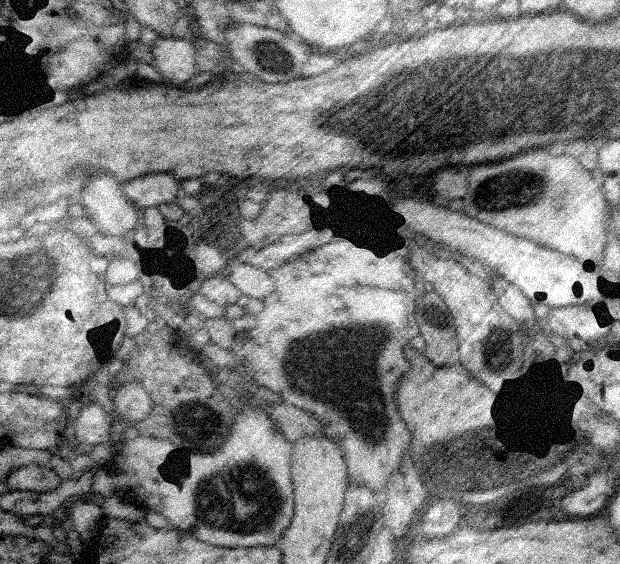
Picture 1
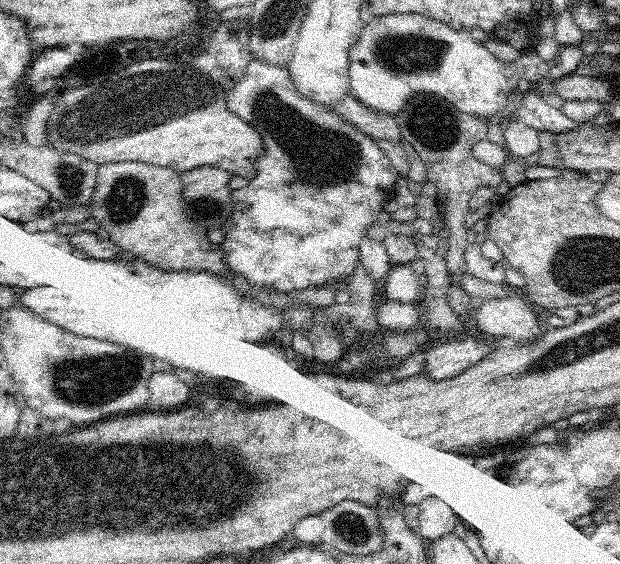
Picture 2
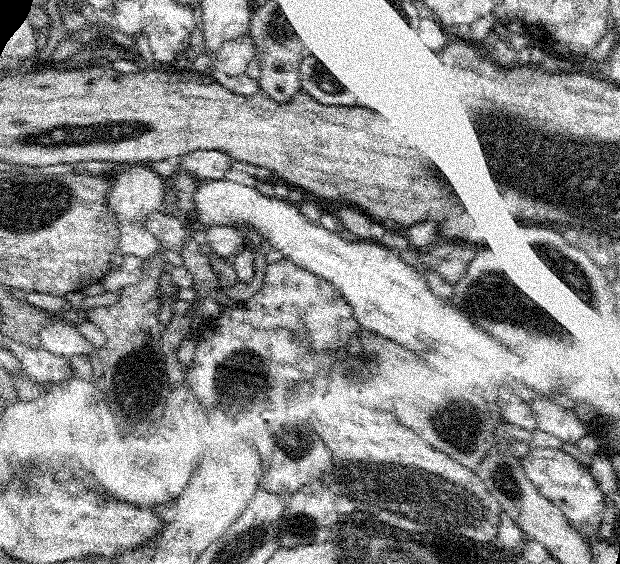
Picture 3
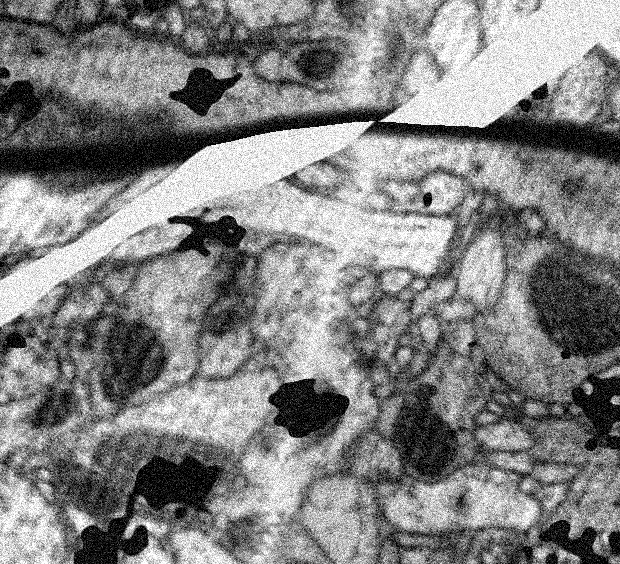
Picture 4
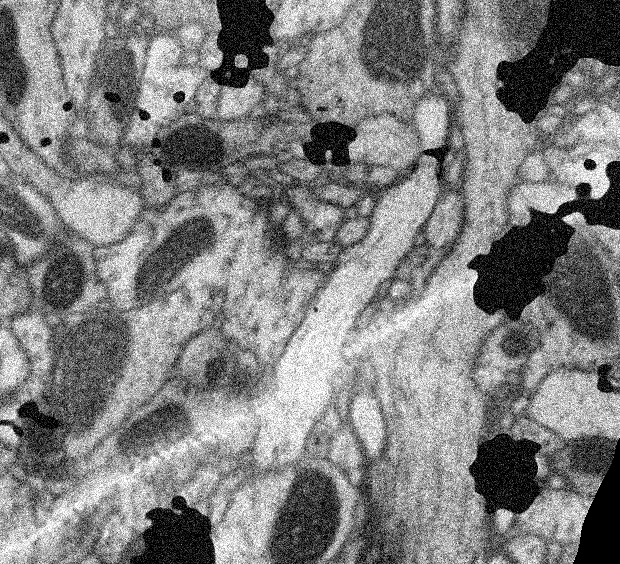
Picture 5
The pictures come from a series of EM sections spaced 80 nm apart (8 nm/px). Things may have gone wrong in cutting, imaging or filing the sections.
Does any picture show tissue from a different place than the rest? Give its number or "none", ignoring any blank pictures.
none

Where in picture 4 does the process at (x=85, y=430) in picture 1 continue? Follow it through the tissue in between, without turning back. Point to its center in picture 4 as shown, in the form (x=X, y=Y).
(x=508, y=436)

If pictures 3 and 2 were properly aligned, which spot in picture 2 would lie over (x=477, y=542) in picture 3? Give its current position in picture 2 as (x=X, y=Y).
(x=72, y=93)

